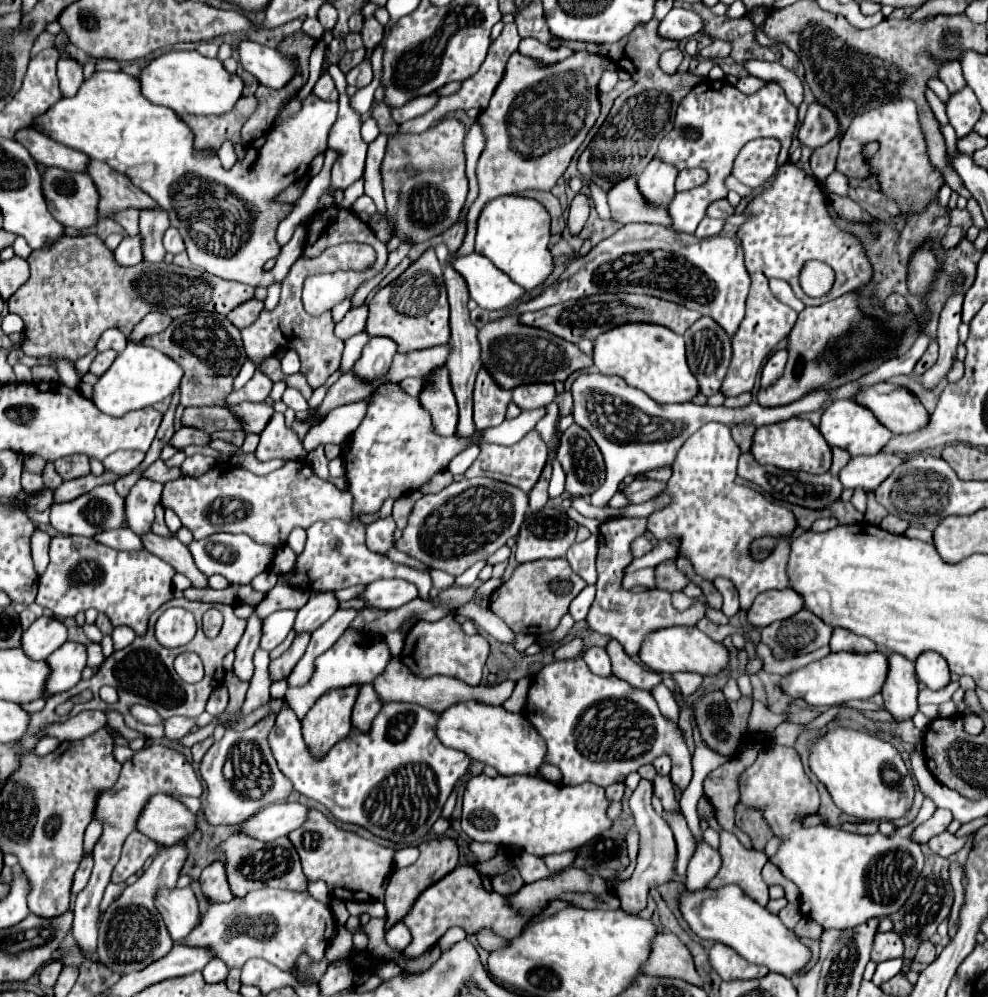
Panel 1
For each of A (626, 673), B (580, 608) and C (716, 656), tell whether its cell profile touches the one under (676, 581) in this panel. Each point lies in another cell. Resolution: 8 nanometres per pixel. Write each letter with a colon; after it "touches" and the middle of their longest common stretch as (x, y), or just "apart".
A: apart
B: apart
C: apart

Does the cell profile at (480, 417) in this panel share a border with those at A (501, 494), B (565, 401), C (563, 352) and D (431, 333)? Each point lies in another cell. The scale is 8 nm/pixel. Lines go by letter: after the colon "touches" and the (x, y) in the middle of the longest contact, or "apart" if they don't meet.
A: apart
B: apart
C: touches (494, 380)
D: apart

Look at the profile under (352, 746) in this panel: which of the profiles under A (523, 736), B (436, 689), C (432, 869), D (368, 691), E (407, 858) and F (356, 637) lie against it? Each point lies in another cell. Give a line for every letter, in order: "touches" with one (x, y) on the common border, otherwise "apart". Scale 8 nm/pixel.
A: touches (449, 746)
B: touches (414, 702)
C: touches (422, 840)
D: touches (371, 722)
E: touches (407, 844)
F: touches (293, 710)

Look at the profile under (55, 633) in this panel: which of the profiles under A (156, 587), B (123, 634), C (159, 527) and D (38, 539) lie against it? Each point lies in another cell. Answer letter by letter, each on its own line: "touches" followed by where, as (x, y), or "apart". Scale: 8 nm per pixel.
A: touches (54, 614)
B: apart
C: apart
D: apart

